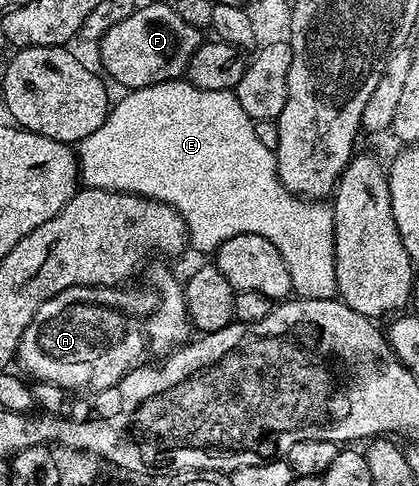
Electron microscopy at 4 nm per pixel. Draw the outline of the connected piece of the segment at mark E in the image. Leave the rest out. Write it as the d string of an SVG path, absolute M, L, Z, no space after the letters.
M183 78L170 79L167 83L155 83L137 91L128 91L120 100L111 104L106 121L102 129L94 129L90 137L86 137L78 145L78 179L84 187L106 189L107 191L130 191L134 195L141 195L147 199L156 199L159 203L169 203L180 214L188 230L187 246L196 251L215 252L222 241L242 233L258 233L258 237L266 237L278 253L282 253L282 261L286 261L286 269L290 269L290 281L293 292L302 299L334 299L337 298L336 289L336 254L334 253L334 221L332 209L327 202L306 199L288 191L286 185L276 172L276 156L273 151L266 149L262 141L254 133L254 120L248 116L246 109L238 105L238 97L231 90L211 91L198 89Z

